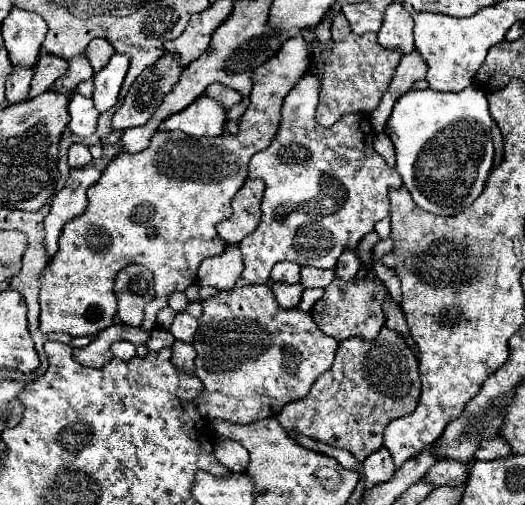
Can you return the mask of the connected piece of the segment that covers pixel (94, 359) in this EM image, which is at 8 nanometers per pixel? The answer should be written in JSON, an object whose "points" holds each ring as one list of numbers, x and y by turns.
{"points":[[116,323,104,331,100,331,100,335,96,339,92,339,92,343,88,343,86,347,82,349,72,349,72,355,78,363,86,365,86,367,101,368,113,359,112,353,110,353,110,347,112,343,116,341,130,341,134,345,144,345,148,341,148,331,142,331,140,327,130,327,128,325,122,325,122,323]]}

